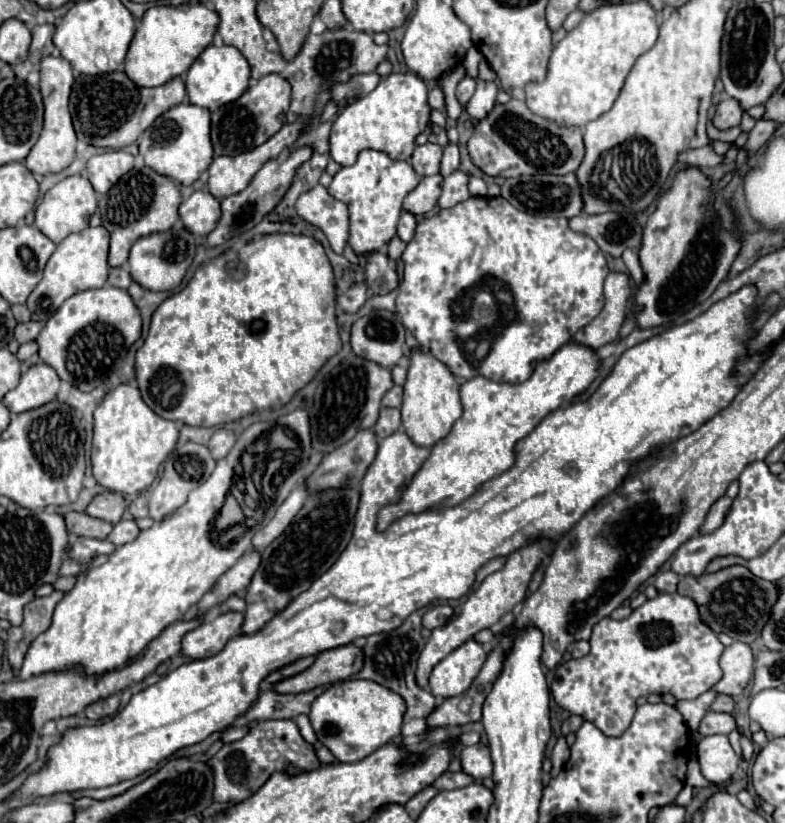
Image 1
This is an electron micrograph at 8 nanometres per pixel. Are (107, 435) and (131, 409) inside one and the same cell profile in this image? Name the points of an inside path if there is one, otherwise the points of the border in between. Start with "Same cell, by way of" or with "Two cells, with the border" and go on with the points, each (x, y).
Same cell, by way of (124, 426)

